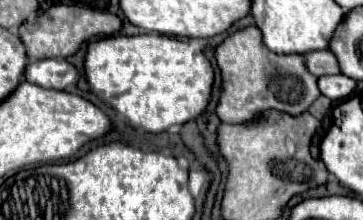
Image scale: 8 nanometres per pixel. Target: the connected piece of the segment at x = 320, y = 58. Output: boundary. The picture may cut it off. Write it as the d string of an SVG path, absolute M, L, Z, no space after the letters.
M318 50L318 52L308 52L306 56L306 64L310 68L310 72L314 76L326 76L326 74L340 74L340 66L338 60L334 56L334 52L330 50Z

